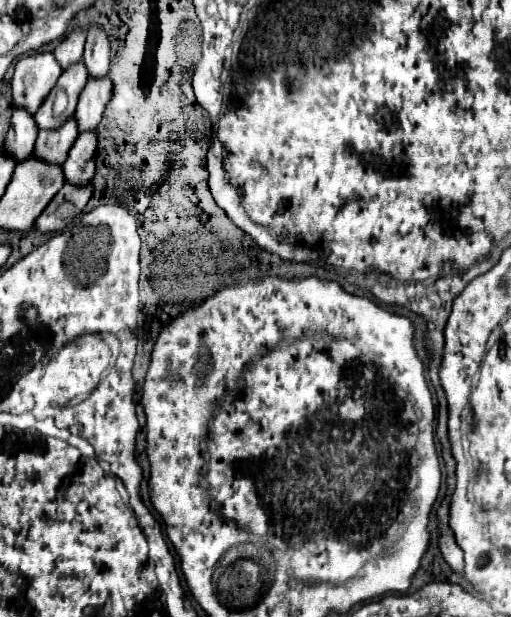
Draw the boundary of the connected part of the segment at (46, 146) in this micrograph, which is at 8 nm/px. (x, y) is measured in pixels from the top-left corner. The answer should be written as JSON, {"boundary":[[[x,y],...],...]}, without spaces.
{"boundary":[[[74,117],[66,121],[64,127],[56,131],[40,131],[36,145],[34,145],[34,155],[42,161],[48,161],[52,165],[62,165],[68,157],[68,149],[72,147],[72,141],[76,141],[78,131]]]}

